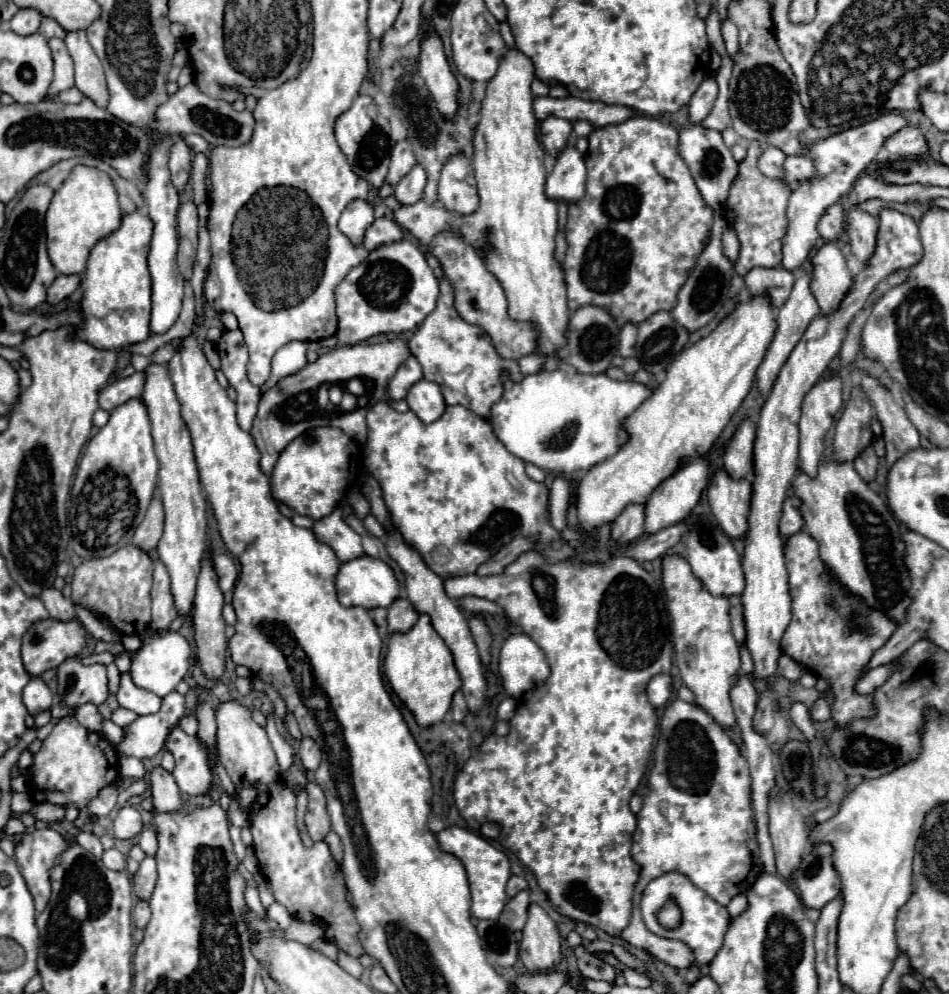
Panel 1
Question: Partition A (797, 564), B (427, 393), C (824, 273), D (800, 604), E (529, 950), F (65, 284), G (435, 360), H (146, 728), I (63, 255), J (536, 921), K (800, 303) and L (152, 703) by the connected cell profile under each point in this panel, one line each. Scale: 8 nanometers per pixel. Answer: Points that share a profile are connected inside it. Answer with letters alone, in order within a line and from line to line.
A D
B
C
E J
F
G
H
I
K
L

